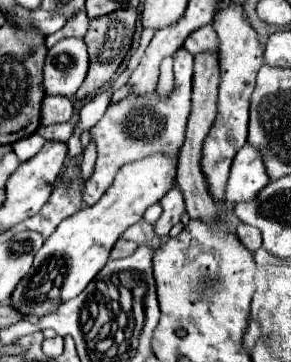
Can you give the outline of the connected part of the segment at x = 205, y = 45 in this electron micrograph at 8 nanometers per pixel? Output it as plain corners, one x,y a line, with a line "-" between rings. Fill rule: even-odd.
204,25
200,29
196,29
194,33
188,35
188,39
184,41
184,47
192,53
198,55
202,51
216,51
218,49
218,37
212,25

